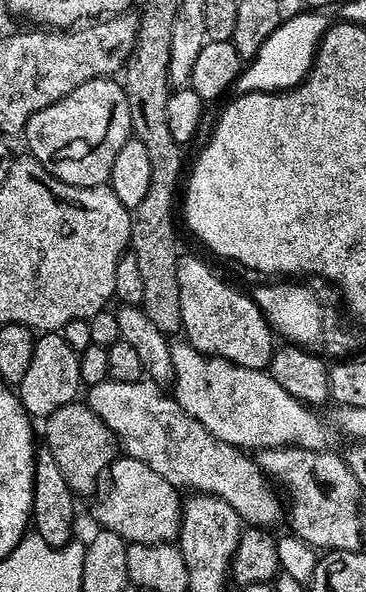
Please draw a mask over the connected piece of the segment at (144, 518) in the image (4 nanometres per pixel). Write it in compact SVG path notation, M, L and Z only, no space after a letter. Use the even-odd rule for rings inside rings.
M126 454L116 458L107 469L105 483L95 498L91 516L99 523L98 527L117 534L128 544L166 544L179 535L180 489L137 458Z

